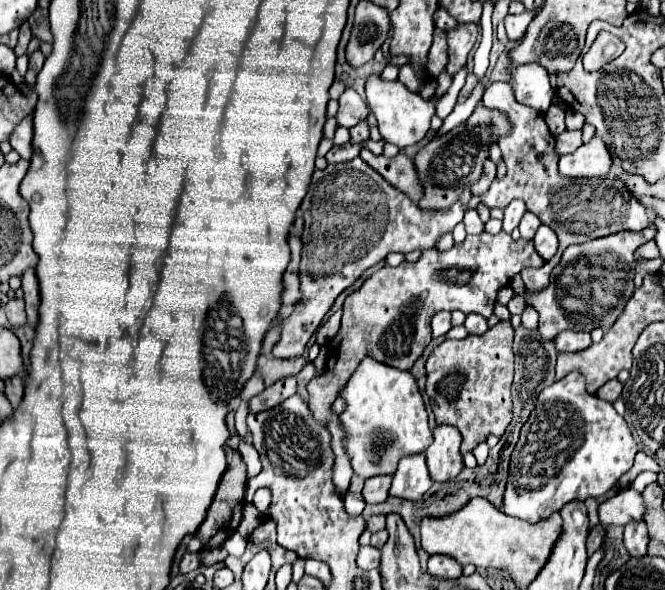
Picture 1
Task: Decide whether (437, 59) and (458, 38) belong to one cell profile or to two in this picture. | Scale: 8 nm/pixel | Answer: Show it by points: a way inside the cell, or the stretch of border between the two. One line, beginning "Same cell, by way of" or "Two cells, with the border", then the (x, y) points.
Two cells, with the border (445, 71), (446, 64), (448, 63), (446, 31)

